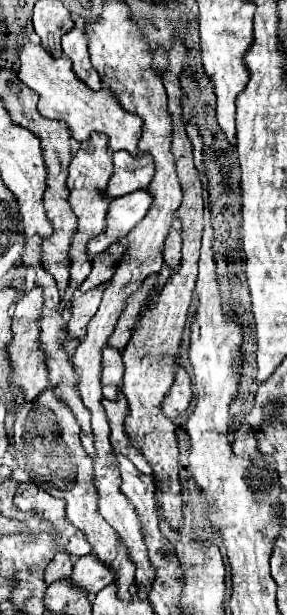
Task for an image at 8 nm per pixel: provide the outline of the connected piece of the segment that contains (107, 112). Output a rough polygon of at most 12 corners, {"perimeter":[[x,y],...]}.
{"perimeter":[[23,35],[19,81],[73,139],[137,153],[143,121]]}

